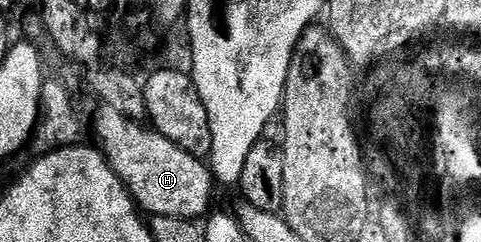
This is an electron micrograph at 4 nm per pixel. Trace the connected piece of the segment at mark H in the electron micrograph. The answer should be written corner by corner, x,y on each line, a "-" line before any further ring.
104,104
100,108
92,120
92,132
100,142
106,162
133,196
135,205
150,216
180,216
191,220
203,217
208,212
214,185
210,168
151,127
142,128
141,123
126,118
111,106

